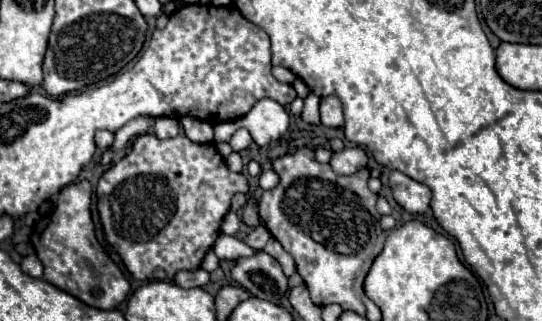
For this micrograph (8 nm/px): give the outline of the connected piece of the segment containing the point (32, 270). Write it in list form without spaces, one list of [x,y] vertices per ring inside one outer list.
[[[26,255],[22,259],[20,267],[24,269],[24,273],[28,273],[32,277],[42,277],[42,265],[40,265],[40,259],[36,255]]]

